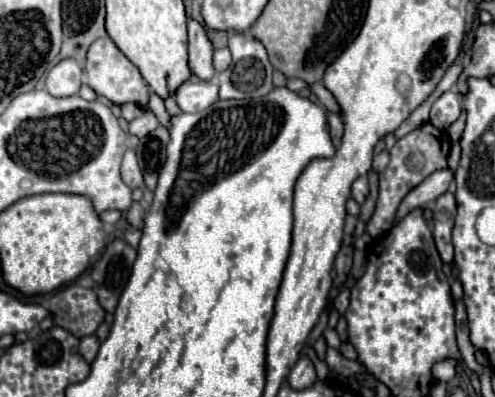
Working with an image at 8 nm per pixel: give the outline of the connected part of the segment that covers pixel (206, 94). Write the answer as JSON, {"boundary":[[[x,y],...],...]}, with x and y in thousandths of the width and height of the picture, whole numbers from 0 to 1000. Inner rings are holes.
{"boundary":[[[372,204],[360,229],[352,234],[356,264],[368,285],[412,280],[440,249],[440,214],[432,204]]]}

